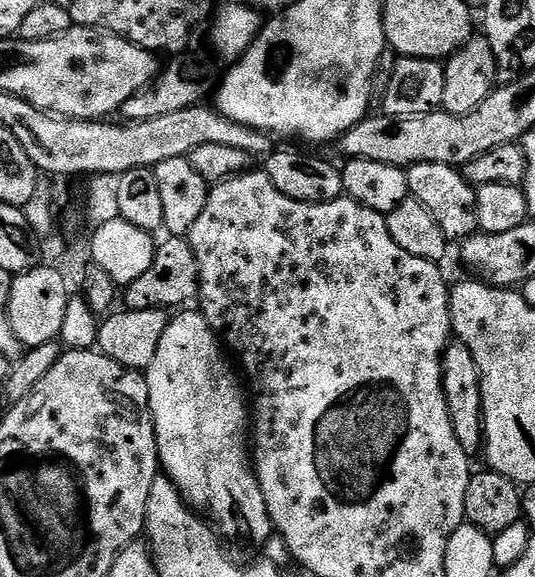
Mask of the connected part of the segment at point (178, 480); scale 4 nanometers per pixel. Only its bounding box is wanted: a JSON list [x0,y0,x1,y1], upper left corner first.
[145,308,273,542]

